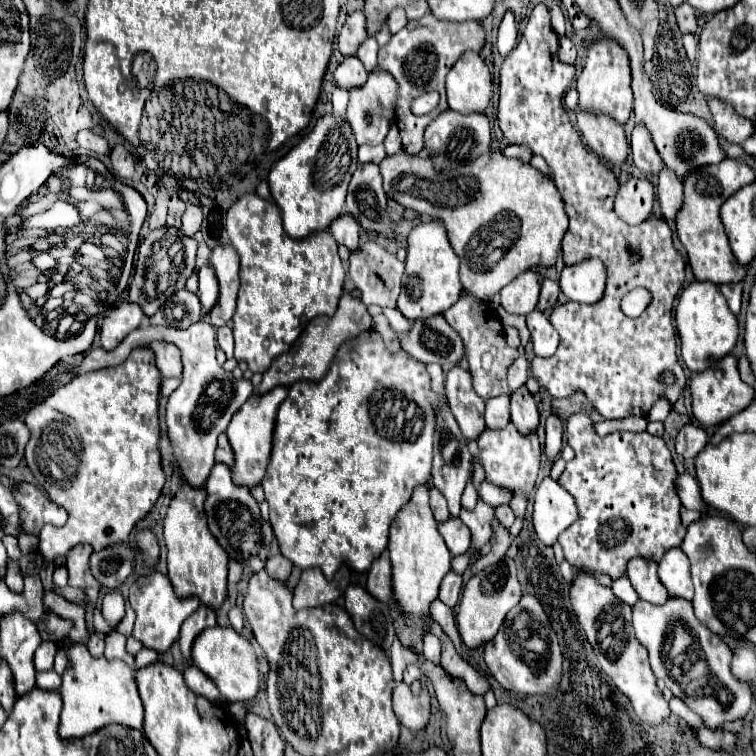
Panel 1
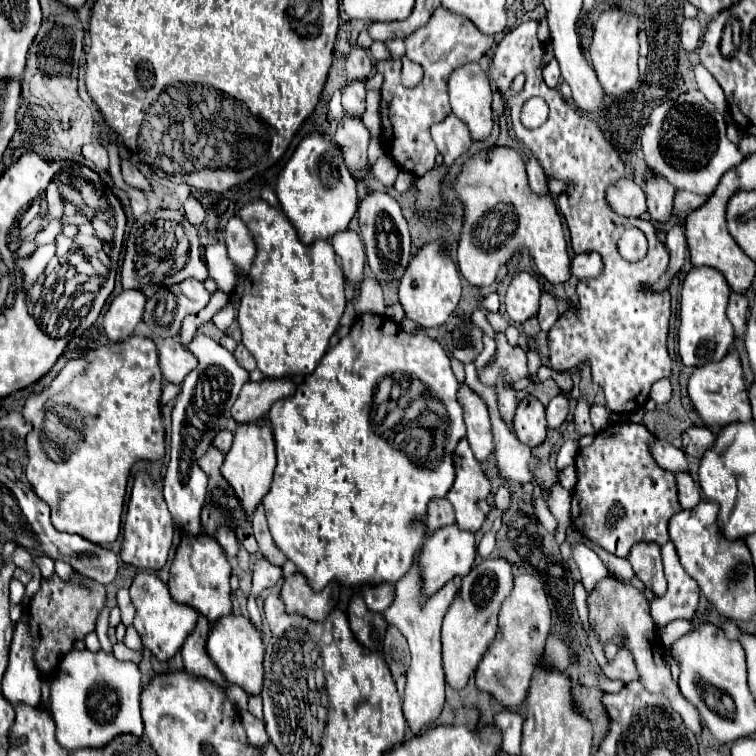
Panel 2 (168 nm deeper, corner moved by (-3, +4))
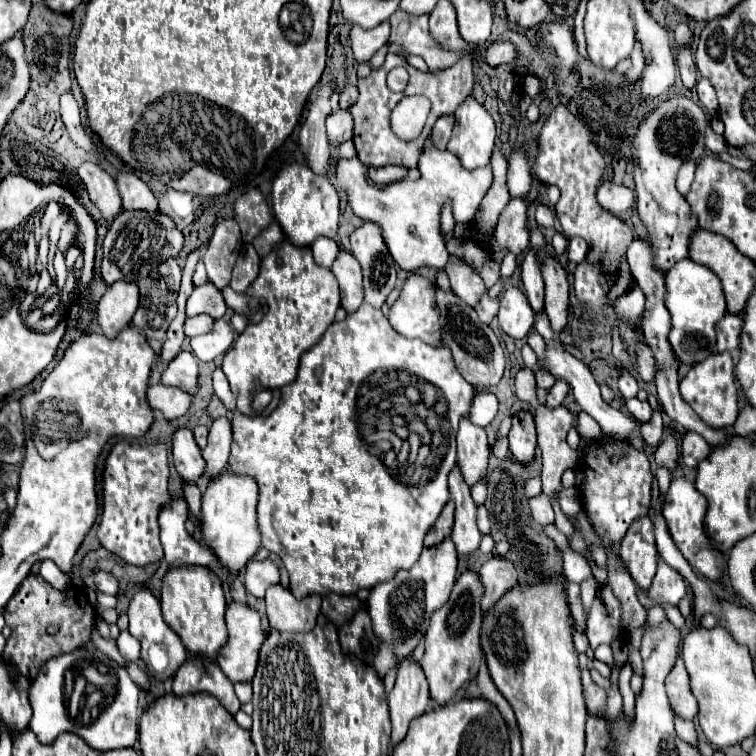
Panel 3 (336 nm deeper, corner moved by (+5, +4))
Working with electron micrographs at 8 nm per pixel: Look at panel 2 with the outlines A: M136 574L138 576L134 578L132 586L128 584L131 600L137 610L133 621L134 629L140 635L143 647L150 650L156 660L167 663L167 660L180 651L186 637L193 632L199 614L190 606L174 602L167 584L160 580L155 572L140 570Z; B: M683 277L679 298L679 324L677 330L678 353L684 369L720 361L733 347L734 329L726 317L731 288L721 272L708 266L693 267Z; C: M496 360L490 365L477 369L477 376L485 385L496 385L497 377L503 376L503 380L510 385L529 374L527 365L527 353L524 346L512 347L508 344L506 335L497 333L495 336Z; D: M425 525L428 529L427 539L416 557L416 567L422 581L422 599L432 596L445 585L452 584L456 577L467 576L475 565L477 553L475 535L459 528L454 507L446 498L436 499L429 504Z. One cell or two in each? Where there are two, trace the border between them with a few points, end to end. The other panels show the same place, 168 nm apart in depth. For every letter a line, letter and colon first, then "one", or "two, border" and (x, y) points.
A: one
B: one
C: one
D: two, border (455, 523), (440, 527), (428, 534)

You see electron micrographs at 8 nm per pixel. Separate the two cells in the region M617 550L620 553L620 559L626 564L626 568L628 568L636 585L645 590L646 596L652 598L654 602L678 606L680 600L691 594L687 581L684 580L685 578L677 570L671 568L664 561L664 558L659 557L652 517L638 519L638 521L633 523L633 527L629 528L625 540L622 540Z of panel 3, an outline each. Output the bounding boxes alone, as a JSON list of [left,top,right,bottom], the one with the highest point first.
[[617,516,659,590],[646,557,691,606]]

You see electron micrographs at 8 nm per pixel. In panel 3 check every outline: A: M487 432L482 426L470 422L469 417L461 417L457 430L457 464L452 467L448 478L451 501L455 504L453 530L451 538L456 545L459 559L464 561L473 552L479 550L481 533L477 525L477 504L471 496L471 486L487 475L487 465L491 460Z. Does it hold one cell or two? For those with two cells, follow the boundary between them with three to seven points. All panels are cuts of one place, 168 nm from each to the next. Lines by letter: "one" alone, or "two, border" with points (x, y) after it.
A: two, border (457, 463), (462, 478), (470, 486)

